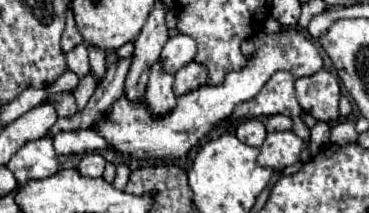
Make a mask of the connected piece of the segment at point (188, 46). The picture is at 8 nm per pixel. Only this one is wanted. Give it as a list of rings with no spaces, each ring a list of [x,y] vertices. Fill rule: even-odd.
[[[179,34],[169,38],[169,44],[165,44],[159,60],[161,64],[165,64],[165,68],[169,68],[169,72],[175,74],[181,66],[193,62],[195,54],[197,54],[197,42],[191,36]]]

